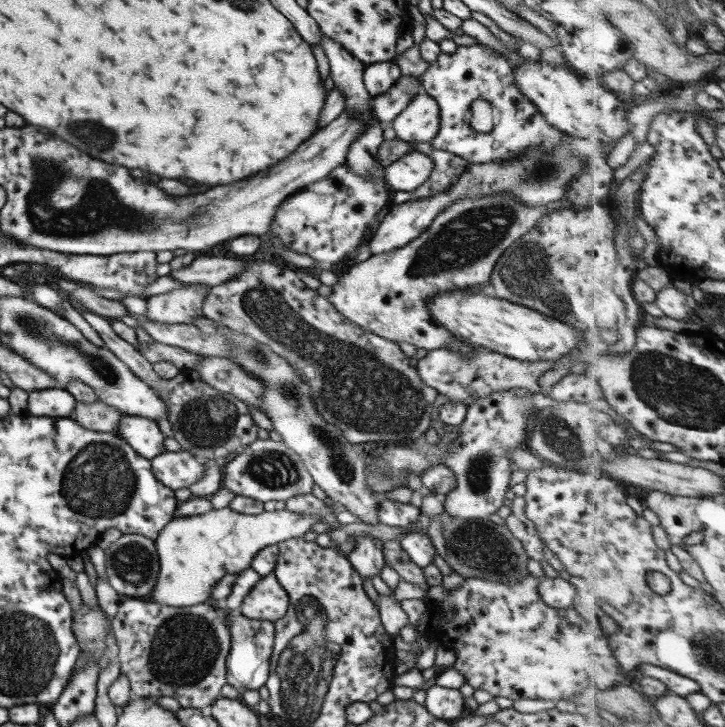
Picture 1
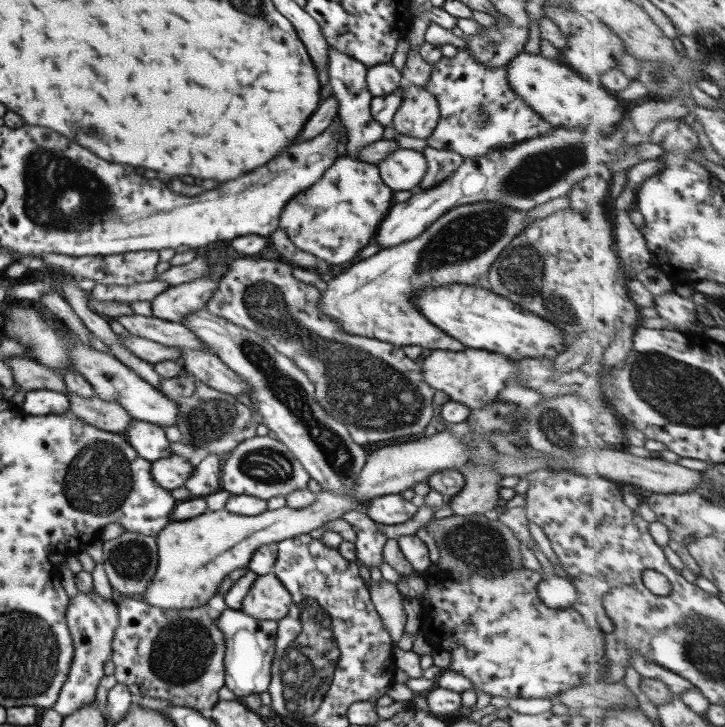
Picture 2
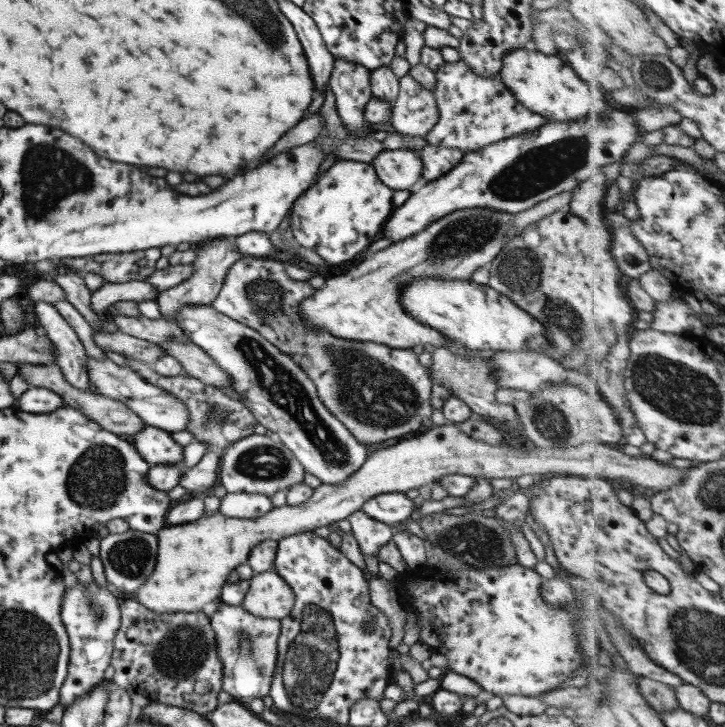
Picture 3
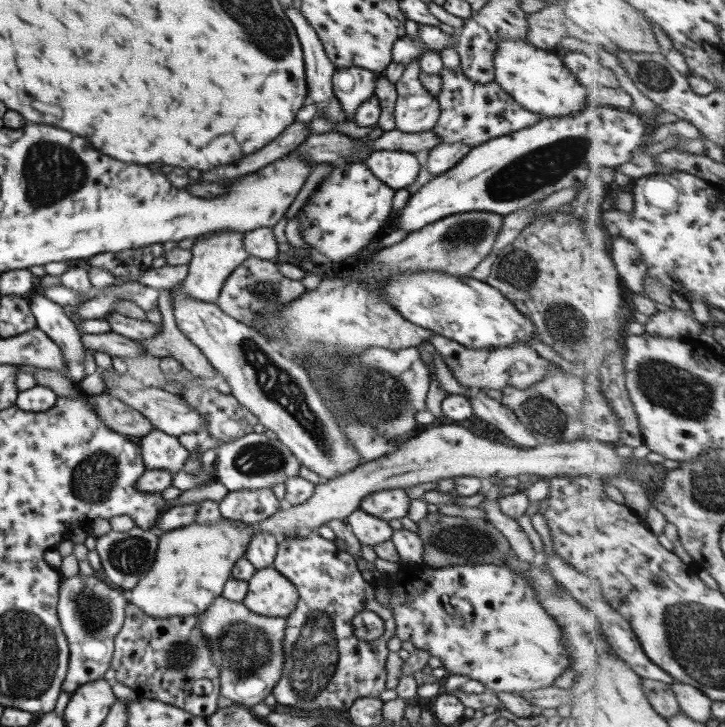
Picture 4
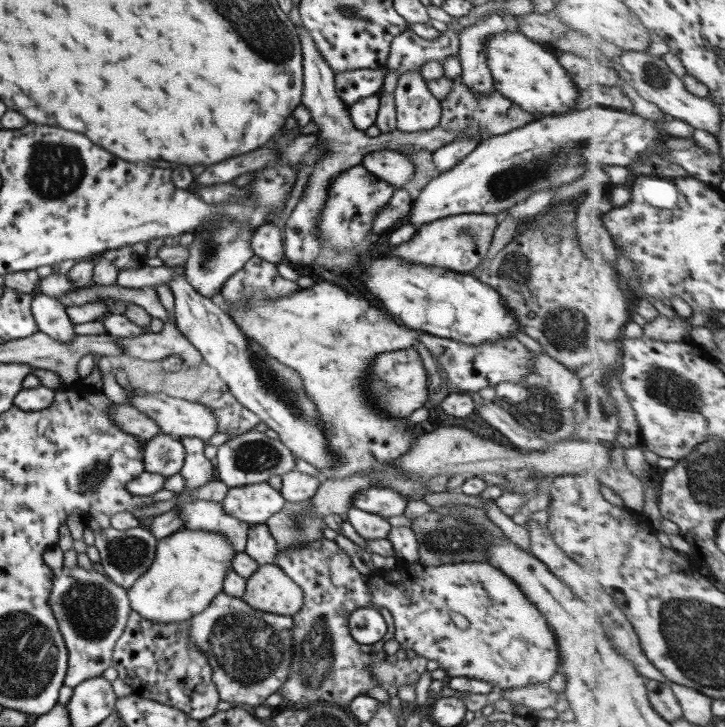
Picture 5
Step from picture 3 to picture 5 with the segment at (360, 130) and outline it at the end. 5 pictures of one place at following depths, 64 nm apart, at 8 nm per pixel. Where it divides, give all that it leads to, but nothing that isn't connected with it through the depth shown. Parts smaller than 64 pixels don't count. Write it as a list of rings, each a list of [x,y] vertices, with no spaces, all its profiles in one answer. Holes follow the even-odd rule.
[[[408,28],[392,41],[388,61],[384,65],[384,69],[358,69],[335,74],[336,93],[338,93],[338,96],[345,102],[348,108],[348,106],[356,104],[362,98],[372,95],[378,96],[383,89],[384,79],[389,72],[397,72],[399,76],[404,76],[406,72],[414,72],[414,70],[420,72],[426,61],[438,61],[440,64],[443,64],[446,58],[458,58],[458,52],[460,52],[459,34],[456,34],[454,31],[446,30],[440,33],[440,37],[429,40],[418,37]]]

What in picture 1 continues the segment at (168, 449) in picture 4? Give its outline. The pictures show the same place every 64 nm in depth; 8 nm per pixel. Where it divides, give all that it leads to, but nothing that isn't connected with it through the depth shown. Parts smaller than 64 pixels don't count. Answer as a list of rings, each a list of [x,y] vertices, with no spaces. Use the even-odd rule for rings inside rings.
[[[122,415],[115,433],[149,461],[167,451],[164,447],[164,434],[155,420]]]

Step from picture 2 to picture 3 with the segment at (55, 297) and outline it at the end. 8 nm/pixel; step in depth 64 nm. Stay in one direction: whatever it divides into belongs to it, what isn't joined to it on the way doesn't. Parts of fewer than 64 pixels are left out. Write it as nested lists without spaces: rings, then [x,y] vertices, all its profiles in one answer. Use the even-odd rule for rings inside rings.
[[[66,299],[52,303],[52,306],[61,314],[61,317],[77,332],[86,354],[97,359],[105,359],[104,353],[98,348],[93,336],[95,335],[91,324]]]

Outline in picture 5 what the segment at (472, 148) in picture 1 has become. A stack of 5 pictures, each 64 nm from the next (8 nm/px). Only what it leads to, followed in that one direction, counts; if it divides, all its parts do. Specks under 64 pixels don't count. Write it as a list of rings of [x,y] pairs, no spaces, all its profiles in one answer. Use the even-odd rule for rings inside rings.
[[[461,78],[452,80],[452,90],[450,94],[440,101],[441,118],[440,126],[446,130],[453,130],[460,139],[478,139],[482,142],[492,136],[506,134],[515,128],[526,126],[526,124],[534,121],[537,114],[529,113],[522,110],[520,106],[515,105],[507,96],[498,93],[498,90],[492,90],[489,95],[477,95],[464,86]]]

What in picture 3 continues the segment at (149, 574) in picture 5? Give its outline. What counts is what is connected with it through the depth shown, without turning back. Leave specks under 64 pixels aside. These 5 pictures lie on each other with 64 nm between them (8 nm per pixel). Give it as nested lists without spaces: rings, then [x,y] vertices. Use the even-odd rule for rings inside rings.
[[[447,422],[441,426],[434,426],[426,433],[412,436],[412,438],[400,440],[399,443],[374,451],[367,455],[365,463],[351,474],[346,480],[339,482],[338,485],[324,484],[313,490],[312,497],[304,505],[274,508],[256,518],[256,520],[246,520],[242,518],[228,518],[218,511],[214,516],[200,518],[195,522],[180,524],[180,526],[165,526],[157,535],[157,562],[148,577],[140,588],[134,592],[134,598],[143,604],[148,610],[155,613],[193,613],[202,611],[206,604],[216,600],[220,596],[223,586],[227,583],[230,574],[236,567],[247,563],[248,555],[252,551],[252,546],[258,543],[273,539],[280,541],[282,538],[296,534],[315,531],[317,528],[330,527],[331,523],[345,520],[355,511],[361,510],[362,506],[370,498],[380,494],[392,492],[406,492],[412,489],[419,489],[422,486],[431,486],[441,476],[447,474],[468,475],[492,478],[511,478],[518,479],[521,476],[532,475],[574,475],[577,477],[601,477],[615,481],[629,481],[642,489],[653,489],[655,492],[668,491],[672,487],[682,485],[687,478],[687,469],[676,468],[661,461],[652,459],[651,456],[630,456],[625,454],[622,449],[607,442],[587,442],[580,446],[568,446],[563,448],[528,447],[521,449],[514,447],[498,447],[477,440],[474,435],[466,435],[460,431],[458,424]]]

